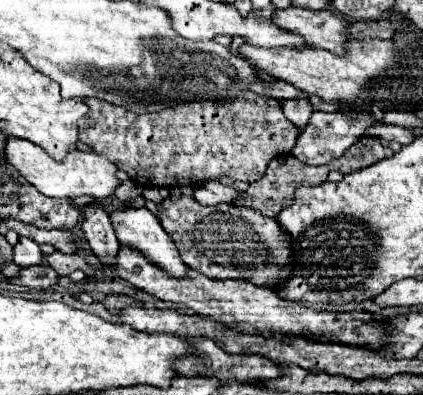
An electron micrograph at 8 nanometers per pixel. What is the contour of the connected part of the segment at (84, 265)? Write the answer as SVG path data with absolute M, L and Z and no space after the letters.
M54 252L48 256L48 264L58 272L58 276L68 276L74 270L84 270L86 276L94 276L94 268L78 254Z

